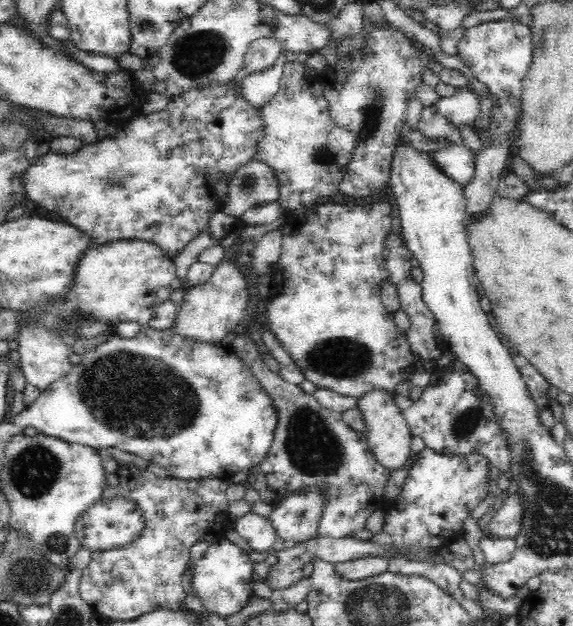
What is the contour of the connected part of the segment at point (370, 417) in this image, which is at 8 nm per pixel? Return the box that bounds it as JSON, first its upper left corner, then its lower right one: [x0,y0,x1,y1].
[357,388,411,470]

